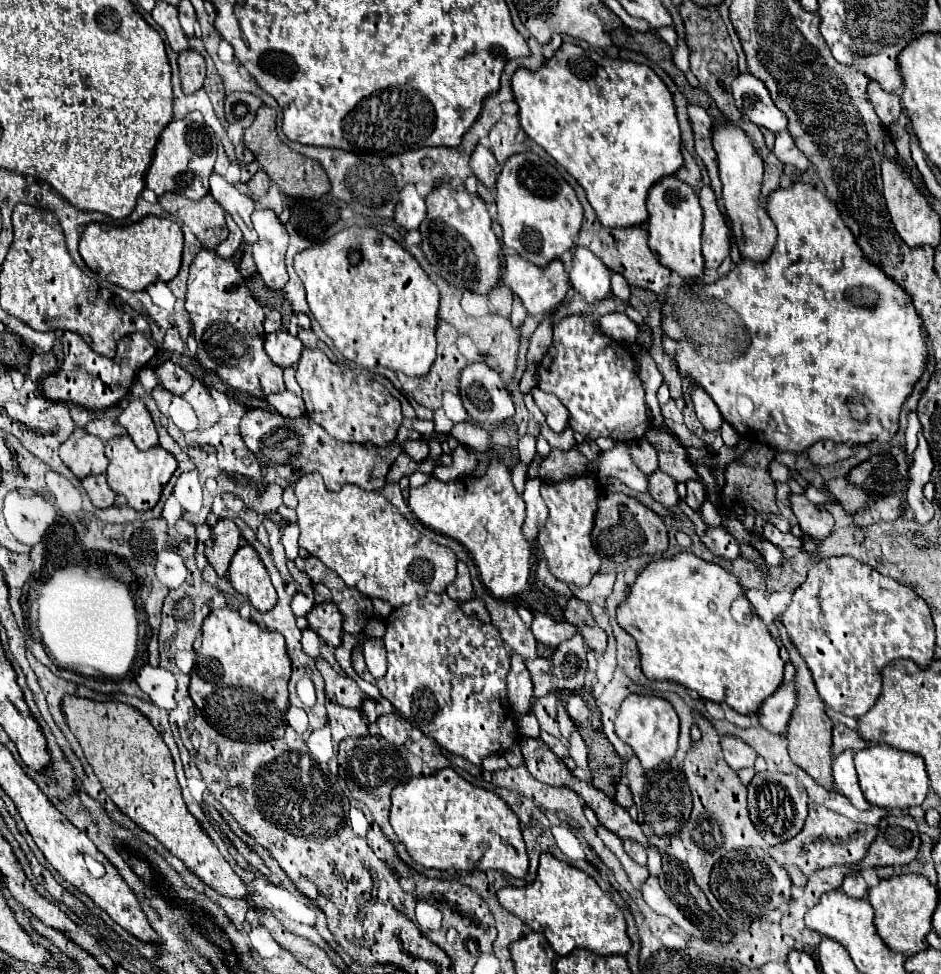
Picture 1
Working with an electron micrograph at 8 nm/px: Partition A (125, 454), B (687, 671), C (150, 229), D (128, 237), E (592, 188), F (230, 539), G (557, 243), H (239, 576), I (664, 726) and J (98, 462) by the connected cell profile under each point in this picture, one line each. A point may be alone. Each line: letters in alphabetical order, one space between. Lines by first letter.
A
B
C D
E
F
G
H
I
J

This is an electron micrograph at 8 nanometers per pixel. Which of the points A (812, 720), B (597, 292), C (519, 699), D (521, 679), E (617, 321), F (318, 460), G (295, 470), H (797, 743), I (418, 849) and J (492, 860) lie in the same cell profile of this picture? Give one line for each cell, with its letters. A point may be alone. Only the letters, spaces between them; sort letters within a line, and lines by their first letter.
A H
B
C D
E
F G
I J

